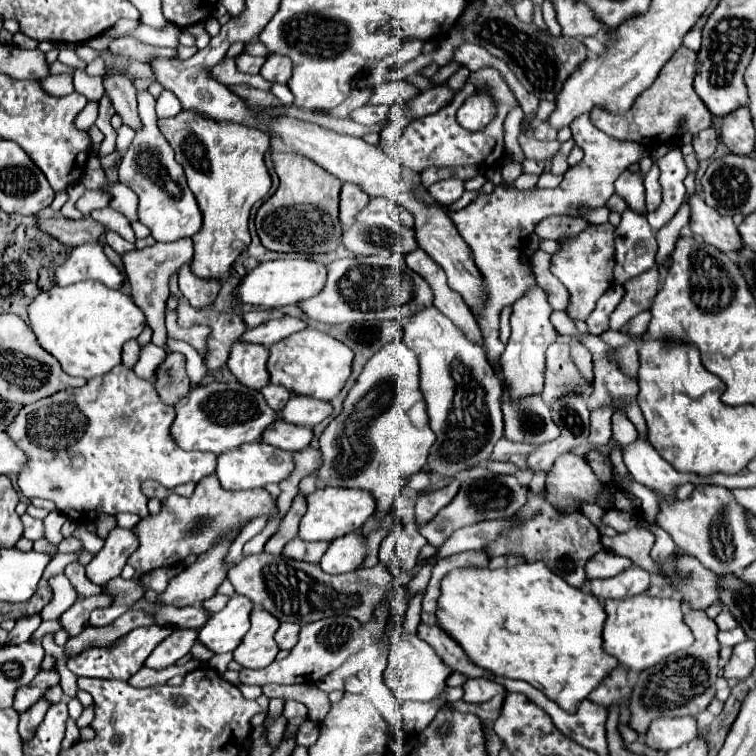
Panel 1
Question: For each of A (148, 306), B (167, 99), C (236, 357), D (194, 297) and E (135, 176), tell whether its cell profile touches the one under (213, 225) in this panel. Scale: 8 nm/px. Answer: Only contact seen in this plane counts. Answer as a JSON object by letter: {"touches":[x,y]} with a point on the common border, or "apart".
{"A":{"touches":[193,248]},"B":{"touches":[171,116]},"C":"apart","D":{"touches":[201,276]},"E":{"touches":[184,174]}}

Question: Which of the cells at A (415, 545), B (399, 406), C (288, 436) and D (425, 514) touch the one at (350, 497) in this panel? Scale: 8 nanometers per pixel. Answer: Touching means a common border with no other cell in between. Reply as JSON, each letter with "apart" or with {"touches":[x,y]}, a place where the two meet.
{"A":"apart","B":{"touches":[357,489]},"C":"apart","D":"apart"}

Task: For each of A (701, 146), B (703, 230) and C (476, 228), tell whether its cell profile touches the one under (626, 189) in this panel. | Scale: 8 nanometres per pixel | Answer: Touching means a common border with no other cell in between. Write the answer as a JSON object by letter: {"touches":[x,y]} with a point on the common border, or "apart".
{"A":"apart","B":"apart","C":{"touches":[616,179]}}

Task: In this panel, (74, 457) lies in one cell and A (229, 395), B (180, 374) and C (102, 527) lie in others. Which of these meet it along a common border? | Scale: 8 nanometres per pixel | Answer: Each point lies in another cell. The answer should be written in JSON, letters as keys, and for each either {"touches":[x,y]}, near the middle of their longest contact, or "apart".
{"A":{"touches":[178,445]},"B":{"touches":[159,396]},"C":{"touches":[104,513]}}

